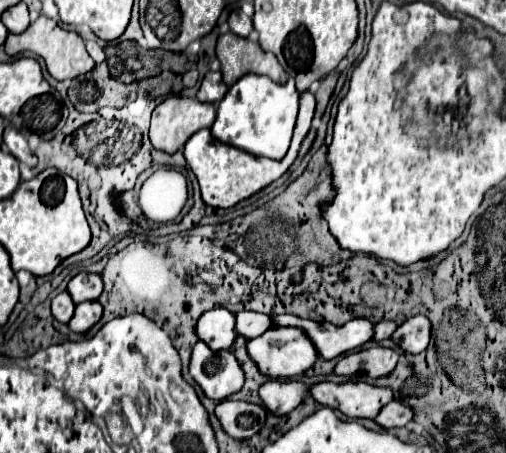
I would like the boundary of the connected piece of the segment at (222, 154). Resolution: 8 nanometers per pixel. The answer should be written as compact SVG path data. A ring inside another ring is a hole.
M303 92L299 106L301 108L299 108L297 124L295 124L295 130L299 130L299 138L293 136L291 146L289 146L289 150L287 150L287 154L285 154L283 160L259 158L259 156L243 152L239 148L233 148L229 144L223 144L223 142L215 140L211 136L211 130L207 130L207 128L195 132L187 140L187 144L185 144L185 158L189 162L189 168L197 176L197 182L199 182L199 188L201 188L201 196L203 196L203 202L207 206L213 206L213 208L231 208L237 202L241 202L241 200L257 194L259 190L263 190L265 186L269 186L271 182L275 182L277 178L281 178L289 170L289 166L297 158L297 152L299 152L299 146L301 146L303 138L309 132L309 126L311 126L311 120L313 120L313 112L315 112L315 96L311 92Z

